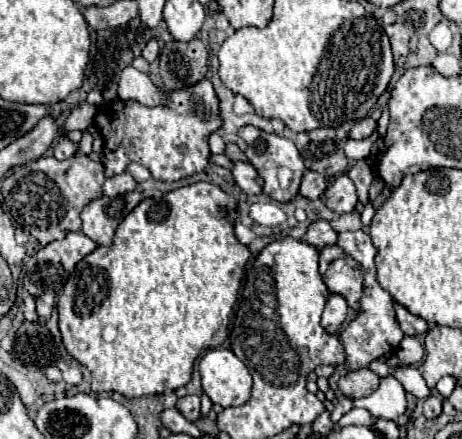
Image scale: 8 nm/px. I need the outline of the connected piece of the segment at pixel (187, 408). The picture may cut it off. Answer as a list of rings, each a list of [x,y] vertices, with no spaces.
[[[183,396],[183,398],[179,398],[177,410],[179,410],[189,422],[197,422],[197,418],[199,418],[199,396]]]

